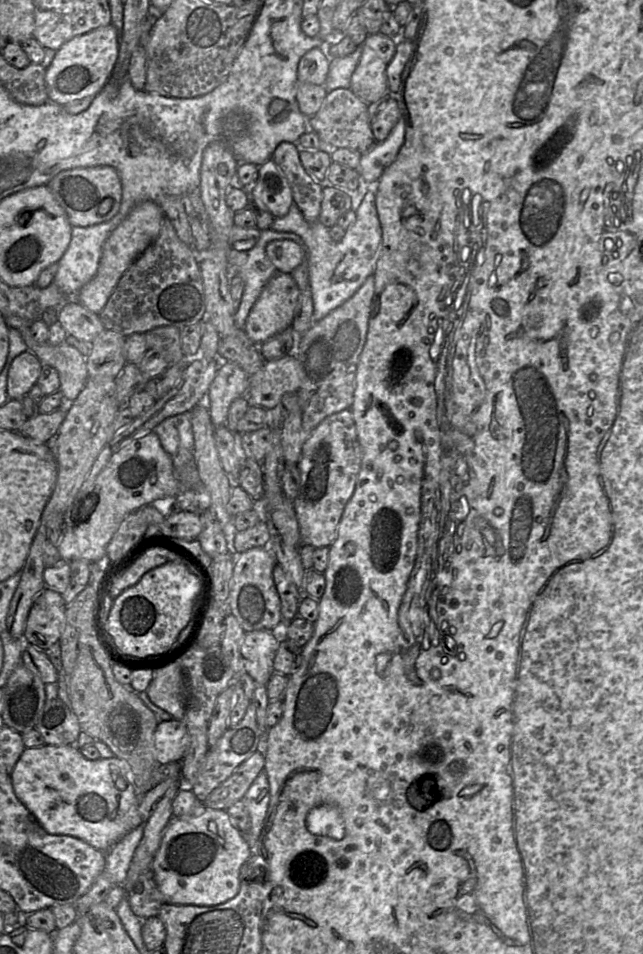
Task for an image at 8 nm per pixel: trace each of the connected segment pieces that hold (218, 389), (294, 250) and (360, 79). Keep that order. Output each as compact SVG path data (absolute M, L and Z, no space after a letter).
M228 361L220 363L206 395L207 408L214 427L226 426L232 402L239 397L247 397L249 377L235 363Z
M274 240L267 244L266 255L278 271L290 274L306 259L307 251L292 240Z
M378 32L368 35L350 89L368 106L388 93L386 69L395 55L397 39Z

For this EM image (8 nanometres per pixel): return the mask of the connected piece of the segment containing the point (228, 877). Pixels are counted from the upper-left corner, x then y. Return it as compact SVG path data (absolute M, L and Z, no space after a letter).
M202 806L197 814L172 818L153 858L152 872L164 903L214 906L237 895L240 867L252 854L226 810Z

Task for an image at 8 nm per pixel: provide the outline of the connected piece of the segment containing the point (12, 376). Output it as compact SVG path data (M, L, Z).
M30 350L18 355L8 371L7 395L9 399L21 400L26 396L32 386L37 383L41 368L41 362Z

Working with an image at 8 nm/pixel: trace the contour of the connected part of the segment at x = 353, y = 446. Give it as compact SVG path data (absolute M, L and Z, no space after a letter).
M350 409L326 417L305 441L297 464L299 492L292 502L302 544L321 548L330 547L334 542L345 508L355 490L361 461L362 449Z

